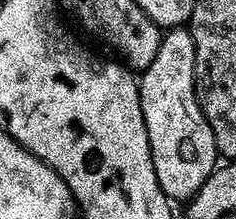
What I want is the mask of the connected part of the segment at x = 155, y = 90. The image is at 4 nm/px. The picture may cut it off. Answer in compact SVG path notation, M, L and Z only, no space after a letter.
M179 27L167 29L162 34L160 51L156 51L156 59L148 68L141 70L138 90L140 91L140 107L144 111L144 127L148 127L148 147L152 151L152 167L156 167L156 179L171 202L189 202L190 198L204 187L208 175L212 175L220 161L216 147L216 139L212 135L212 127L208 127L208 119L204 119L204 111L194 94L194 68L196 67L196 47L192 43L189 28Z

